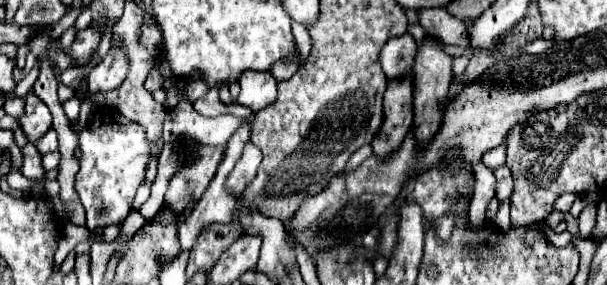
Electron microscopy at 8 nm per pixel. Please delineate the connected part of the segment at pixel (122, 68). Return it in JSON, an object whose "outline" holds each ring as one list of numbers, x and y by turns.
{"outline":[[110,50,108,56,98,64,98,68,92,68,88,74,88,86,92,92,108,92,114,90,128,72,128,58,120,50]]}

